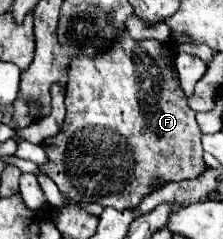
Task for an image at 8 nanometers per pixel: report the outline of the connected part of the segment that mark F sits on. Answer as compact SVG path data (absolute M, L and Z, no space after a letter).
M122 34L106 54L100 54L98 58L74 58L70 64L66 118L62 130L42 142L48 164L40 166L40 172L50 178L54 176L56 186L68 200L98 202L104 208L112 206L116 210L126 210L150 194L156 182L166 184L198 178L202 170L206 170L200 138L202 132L196 124L196 112L188 106L180 82L166 62L166 54L160 50L160 42L138 42L128 34Z

